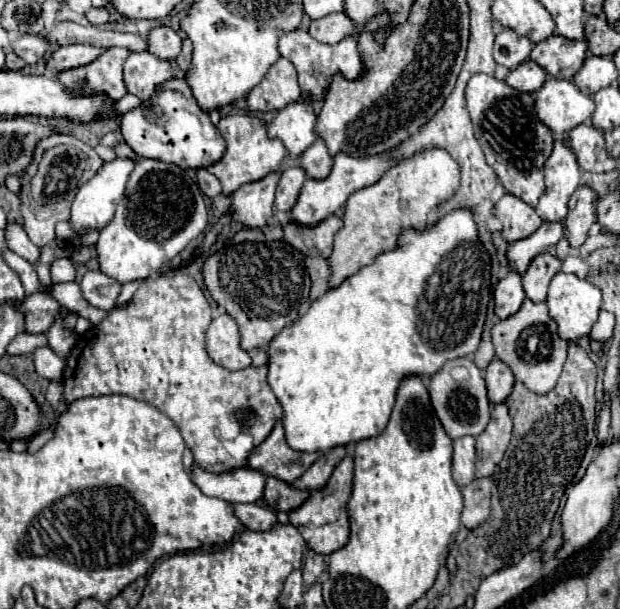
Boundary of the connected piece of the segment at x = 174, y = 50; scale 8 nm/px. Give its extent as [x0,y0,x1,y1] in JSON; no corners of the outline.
[147,26,181,60]

